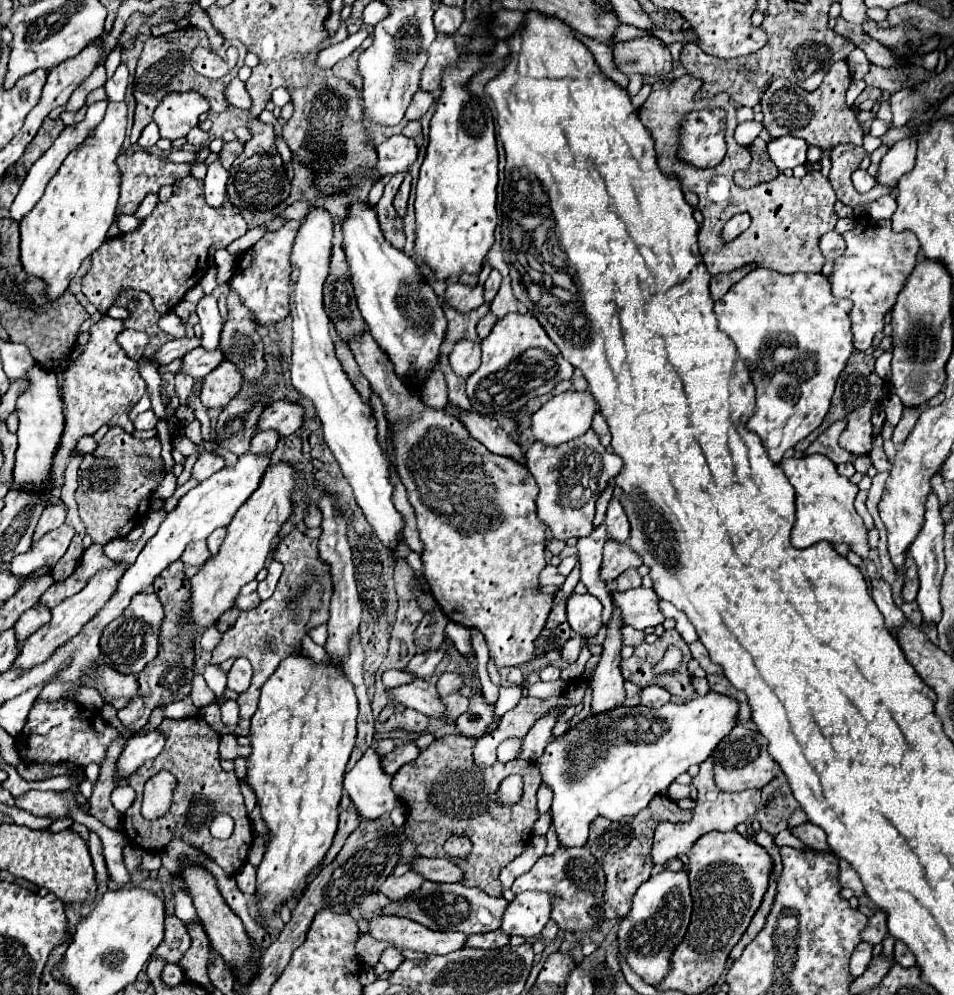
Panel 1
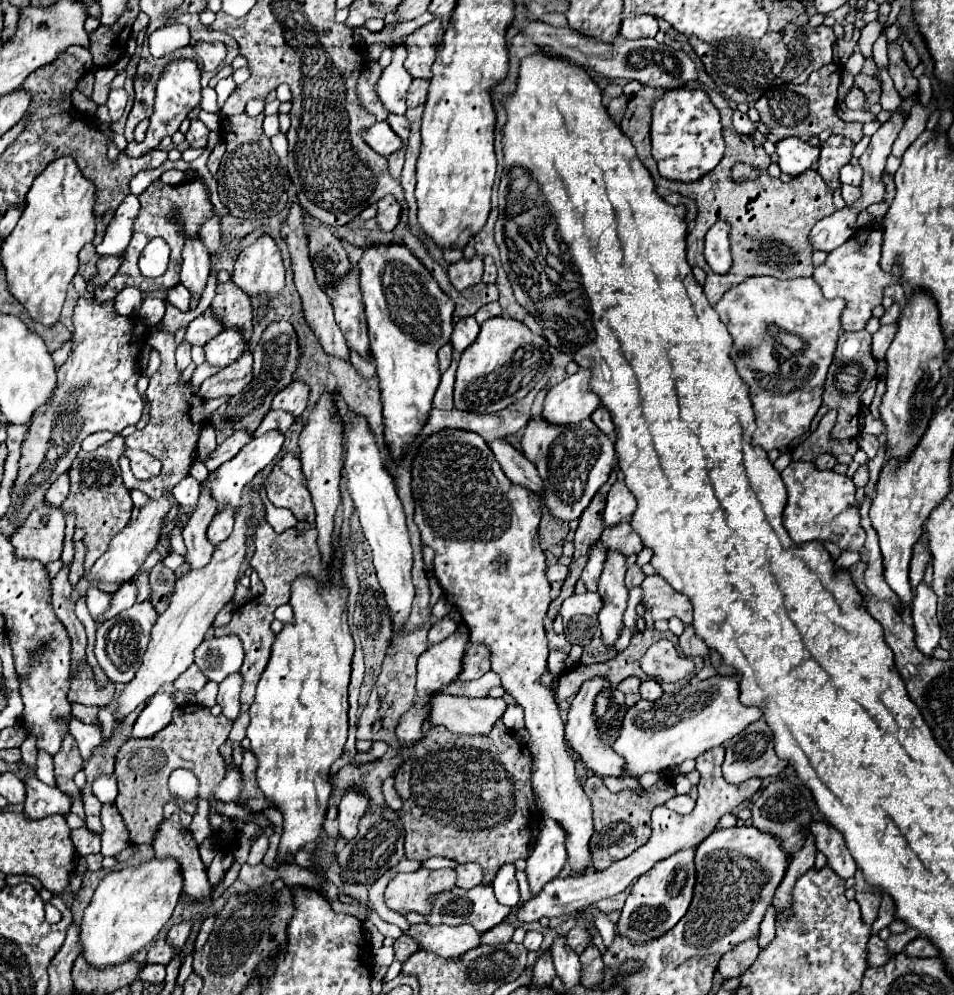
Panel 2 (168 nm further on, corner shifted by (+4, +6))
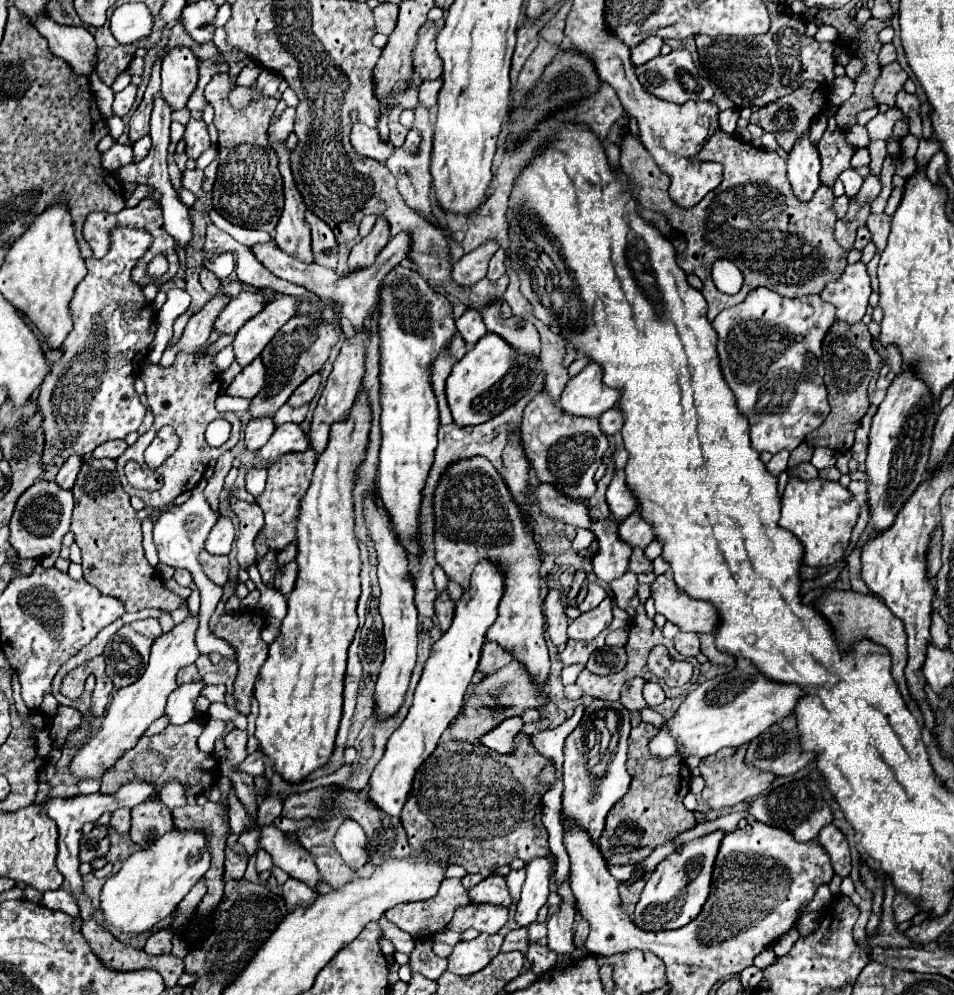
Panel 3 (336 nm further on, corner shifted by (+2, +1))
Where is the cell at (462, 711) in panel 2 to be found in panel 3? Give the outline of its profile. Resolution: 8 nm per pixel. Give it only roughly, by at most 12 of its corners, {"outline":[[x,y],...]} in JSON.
{"outline":[[521,716],[505,718],[479,740],[497,752],[513,752]]}

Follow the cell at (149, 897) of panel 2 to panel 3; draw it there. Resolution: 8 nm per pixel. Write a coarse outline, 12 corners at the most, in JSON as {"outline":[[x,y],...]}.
{"outline":[[203,832],[131,854],[99,896],[103,920],[149,934],[209,870]]}

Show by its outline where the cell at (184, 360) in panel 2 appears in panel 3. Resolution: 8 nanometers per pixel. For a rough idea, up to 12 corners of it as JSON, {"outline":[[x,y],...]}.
{"outline":[[209,300],[185,326],[179,342],[168,346],[159,364],[173,364],[177,352],[193,354],[203,346],[213,316],[231,300]]}

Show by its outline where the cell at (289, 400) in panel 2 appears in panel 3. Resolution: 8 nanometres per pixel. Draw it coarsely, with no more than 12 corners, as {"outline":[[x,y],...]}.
{"outline":[[313,374],[287,400],[291,408],[301,408],[313,400],[321,384]]}

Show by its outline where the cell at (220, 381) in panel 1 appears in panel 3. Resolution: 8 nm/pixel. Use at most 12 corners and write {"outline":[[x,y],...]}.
{"outline":[[259,358],[245,366],[225,394],[253,398],[261,390],[265,366]]}

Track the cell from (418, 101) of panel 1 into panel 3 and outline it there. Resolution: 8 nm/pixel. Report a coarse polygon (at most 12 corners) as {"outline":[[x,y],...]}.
{"outline":[[441,78],[419,86],[419,104],[433,108],[437,102]]}

